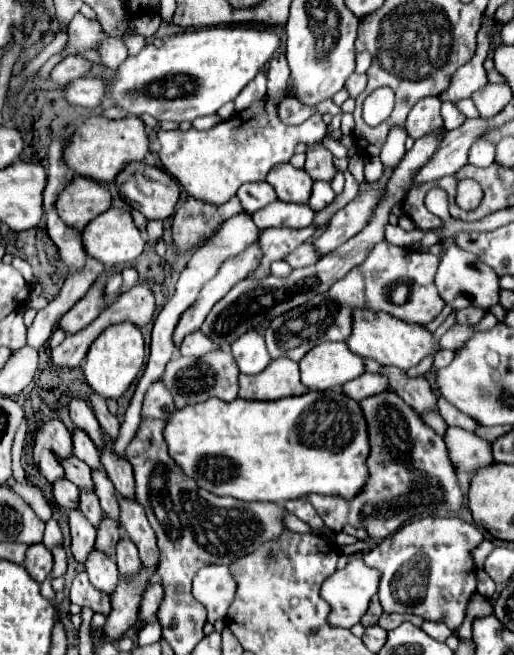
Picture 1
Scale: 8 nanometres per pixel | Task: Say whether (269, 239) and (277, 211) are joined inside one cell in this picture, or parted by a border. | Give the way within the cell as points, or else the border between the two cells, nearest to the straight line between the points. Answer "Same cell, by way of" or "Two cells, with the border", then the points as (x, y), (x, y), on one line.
Two cells, with the border (261, 231), (273, 227), (293, 228), (299, 230), (302, 228), (307, 228), (308, 226), (311, 226), (313, 223)

